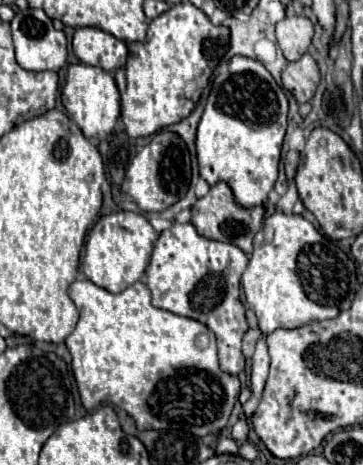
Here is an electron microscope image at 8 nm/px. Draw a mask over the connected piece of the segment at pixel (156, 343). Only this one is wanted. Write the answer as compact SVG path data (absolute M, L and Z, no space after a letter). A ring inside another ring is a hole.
M76 280L70 284L68 294L80 312L80 320L76 330L66 338L66 346L72 354L72 370L86 410L88 402L102 404L106 400L126 410L138 430L188 430L200 438L208 432L220 432L228 424L228 416L240 392L240 380L220 370L214 334L204 324L154 308L144 282L136 282L124 292L112 294L90 280ZM198 334L210 338L206 348L196 346Z

